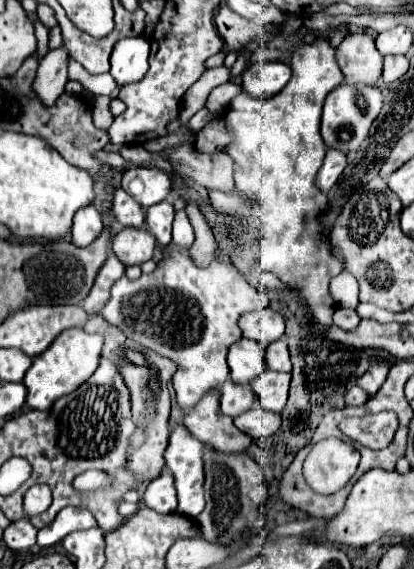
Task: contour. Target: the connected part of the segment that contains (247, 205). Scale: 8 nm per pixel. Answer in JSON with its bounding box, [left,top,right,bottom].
[209,39,345,307]

